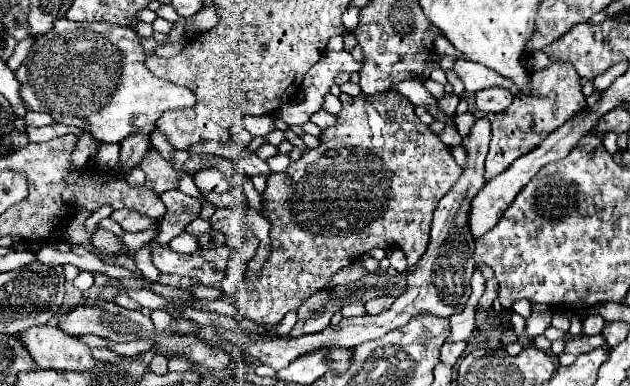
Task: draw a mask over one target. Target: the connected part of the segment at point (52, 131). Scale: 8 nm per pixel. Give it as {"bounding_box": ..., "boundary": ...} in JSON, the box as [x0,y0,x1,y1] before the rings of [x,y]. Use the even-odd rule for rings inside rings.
{"bounding_box":[27,124,87,142],"boundary":[[[51,124],[51,126],[45,126],[45,128],[33,128],[33,126],[27,126],[27,136],[31,138],[31,142],[47,142],[47,140],[53,140],[57,136],[65,136],[65,134],[87,134],[79,128],[71,128],[71,126],[63,126],[63,124]]]}

